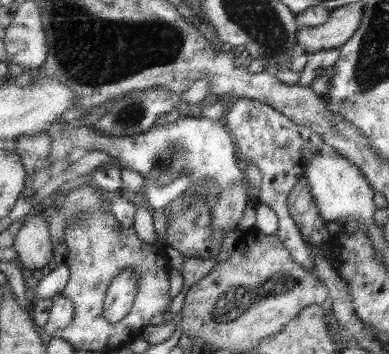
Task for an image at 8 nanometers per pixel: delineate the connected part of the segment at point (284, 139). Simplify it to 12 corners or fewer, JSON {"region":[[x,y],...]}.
{"region":[[245,98],[221,118],[243,168],[261,174],[256,203],[276,237],[309,270],[310,249],[287,197],[321,136]]}

